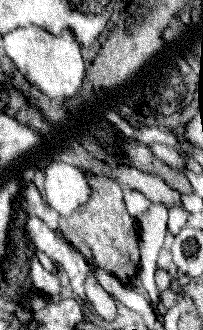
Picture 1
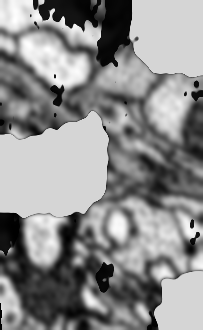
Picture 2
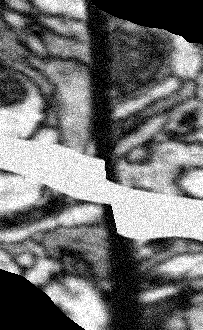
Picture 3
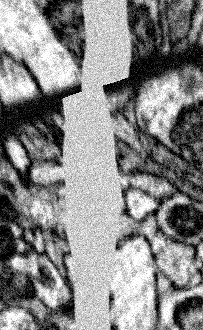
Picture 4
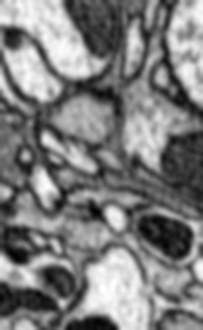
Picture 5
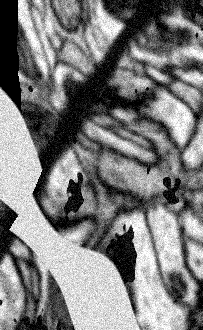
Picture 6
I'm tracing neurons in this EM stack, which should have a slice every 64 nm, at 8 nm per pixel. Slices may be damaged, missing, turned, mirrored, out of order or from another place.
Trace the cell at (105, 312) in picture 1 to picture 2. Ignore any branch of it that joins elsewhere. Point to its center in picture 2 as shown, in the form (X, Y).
(141, 309)

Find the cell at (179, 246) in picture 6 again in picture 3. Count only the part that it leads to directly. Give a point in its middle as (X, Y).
(5, 193)

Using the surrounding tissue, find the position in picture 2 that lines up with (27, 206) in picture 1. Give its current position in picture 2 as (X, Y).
(84, 244)

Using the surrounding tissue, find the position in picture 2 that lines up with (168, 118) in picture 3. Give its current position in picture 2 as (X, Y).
(190, 202)

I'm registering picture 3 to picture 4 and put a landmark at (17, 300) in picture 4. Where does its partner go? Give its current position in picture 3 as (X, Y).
(169, 312)

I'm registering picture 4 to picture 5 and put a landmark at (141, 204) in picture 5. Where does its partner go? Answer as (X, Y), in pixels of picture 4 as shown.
(157, 187)

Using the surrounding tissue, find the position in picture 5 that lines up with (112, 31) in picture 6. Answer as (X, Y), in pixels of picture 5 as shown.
(118, 302)

